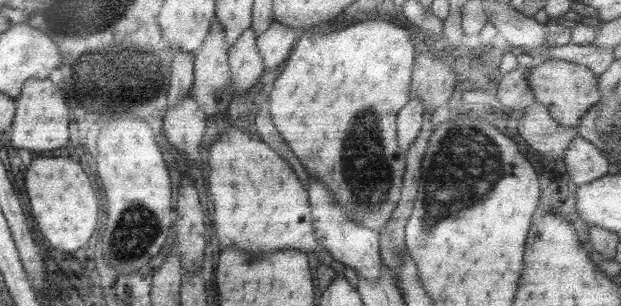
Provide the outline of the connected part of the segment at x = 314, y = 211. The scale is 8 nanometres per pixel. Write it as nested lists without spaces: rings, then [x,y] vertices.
[[[308,175],[307,201],[310,216],[313,220],[314,235],[320,243],[320,248],[330,255],[331,265],[338,268],[349,266],[356,276],[360,275],[369,281],[376,281],[381,261],[379,257],[379,233],[348,219],[344,215],[342,207],[338,207],[336,201],[332,199],[328,187],[324,187],[324,183],[320,183],[316,177],[310,175]]]

